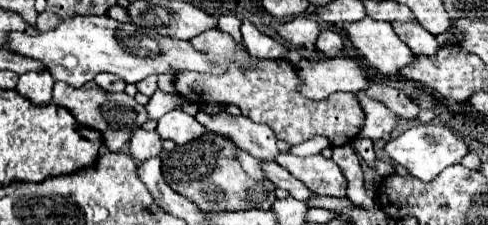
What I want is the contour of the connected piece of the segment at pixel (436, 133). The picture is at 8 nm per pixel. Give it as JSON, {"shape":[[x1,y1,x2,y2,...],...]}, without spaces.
{"shape":[[419,123,419,125,413,125,411,129,403,131,401,135,397,137,391,137,387,141,387,145,383,147,385,155,403,165,411,175,419,177,421,181,431,181,433,177,437,177,447,165,455,165,461,161,461,157,467,153,467,145,457,139,453,135,451,129,447,127,441,127,441,125,429,125,429,123]]}

